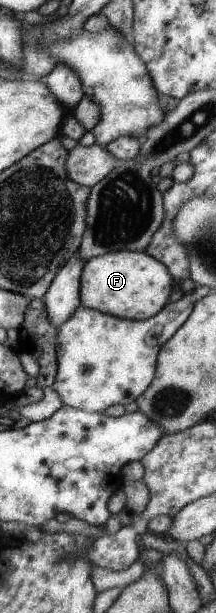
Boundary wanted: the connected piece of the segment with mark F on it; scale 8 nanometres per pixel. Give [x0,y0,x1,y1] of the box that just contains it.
[80,250,174,321]

